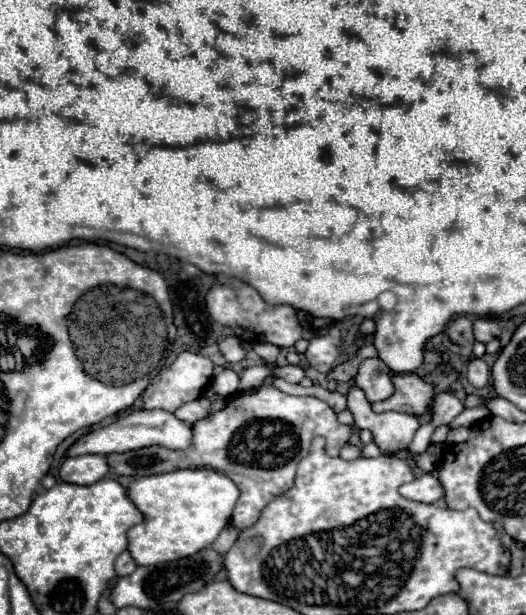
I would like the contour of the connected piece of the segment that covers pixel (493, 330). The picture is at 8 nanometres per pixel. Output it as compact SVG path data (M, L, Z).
M478 318L474 320L474 338L478 342L490 342L492 338L500 336L500 326L490 318Z

